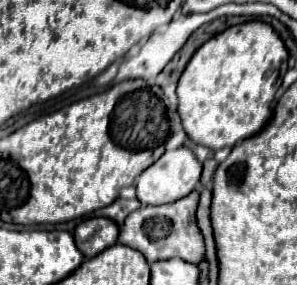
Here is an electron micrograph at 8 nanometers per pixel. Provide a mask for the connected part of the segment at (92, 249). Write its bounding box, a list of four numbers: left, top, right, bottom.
[73,218,119,258]

